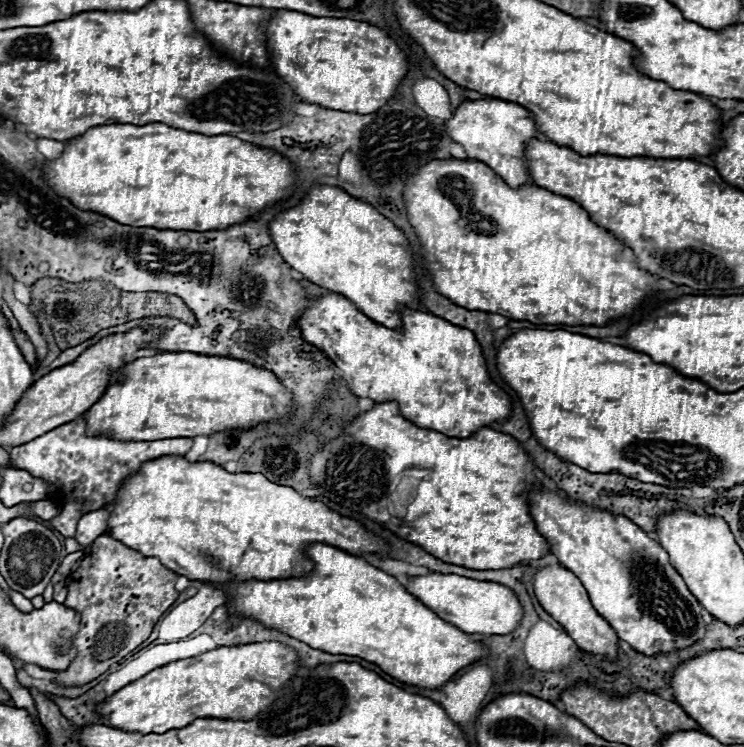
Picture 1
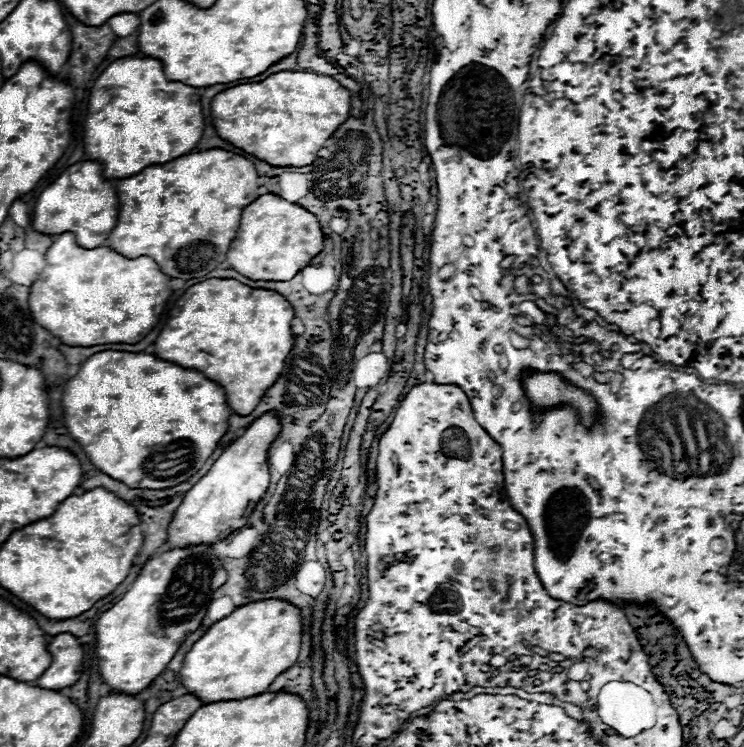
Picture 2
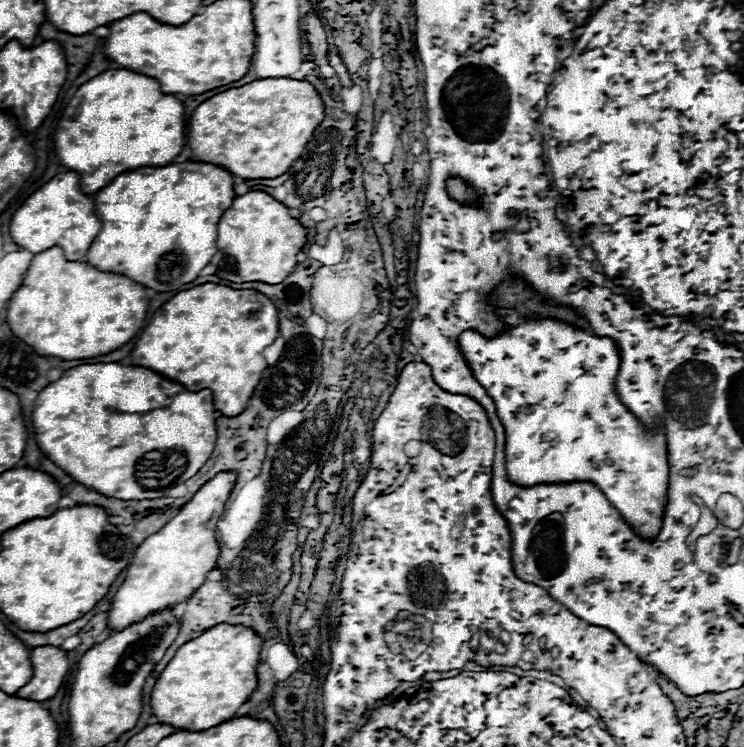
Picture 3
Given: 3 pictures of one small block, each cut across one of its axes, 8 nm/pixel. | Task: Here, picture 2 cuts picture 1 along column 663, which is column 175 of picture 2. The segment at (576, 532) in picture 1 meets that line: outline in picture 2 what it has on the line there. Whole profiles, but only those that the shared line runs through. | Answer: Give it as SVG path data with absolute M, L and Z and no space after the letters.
M208 544L174 548L150 558L142 566L130 590L122 596L122 600L114 604L110 610L106 610L96 622L96 646L98 646L96 654L100 660L100 674L104 682L112 690L122 690L128 694L142 692L170 664L170 660L174 658L184 638L200 626L200 622L208 612L214 592L226 582L226 578L228 578L228 572L222 560L216 558L214 546L208 546Z

